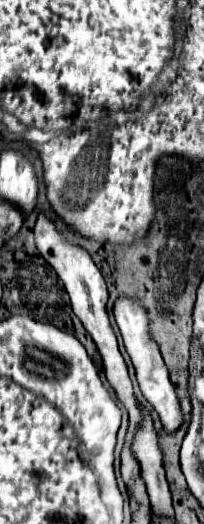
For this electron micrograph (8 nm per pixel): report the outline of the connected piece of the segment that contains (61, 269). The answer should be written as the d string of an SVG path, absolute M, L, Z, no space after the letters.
M41 212L37 222L35 222L35 244L37 244L39 252L41 252L41 256L55 268L55 272L63 280L65 290L69 292L75 316L83 322L85 330L91 334L91 338L95 340L95 344L97 344L97 348L101 352L103 368L105 368L105 376L107 376L109 384L113 386L113 390L117 392L119 400L129 410L129 432L127 432L127 438L125 438L125 448L121 452L121 476L123 476L125 482L129 482L133 474L139 474L139 464L137 464L137 460L133 458L133 454L129 450L131 434L133 434L135 426L139 424L139 410L137 410L137 398L133 394L133 386L131 386L131 380L129 380L129 374L127 374L127 364L125 364L125 360L123 360L123 356L121 356L121 352L117 348L117 338L115 338L115 332L113 332L113 328L109 324L109 316L107 316L107 310L105 310L105 304L107 304L105 280L103 280L99 268L95 266L95 262L91 260L89 252L85 248L81 248L79 244L71 244L69 240L65 240L63 232L57 228L57 224L45 212Z

